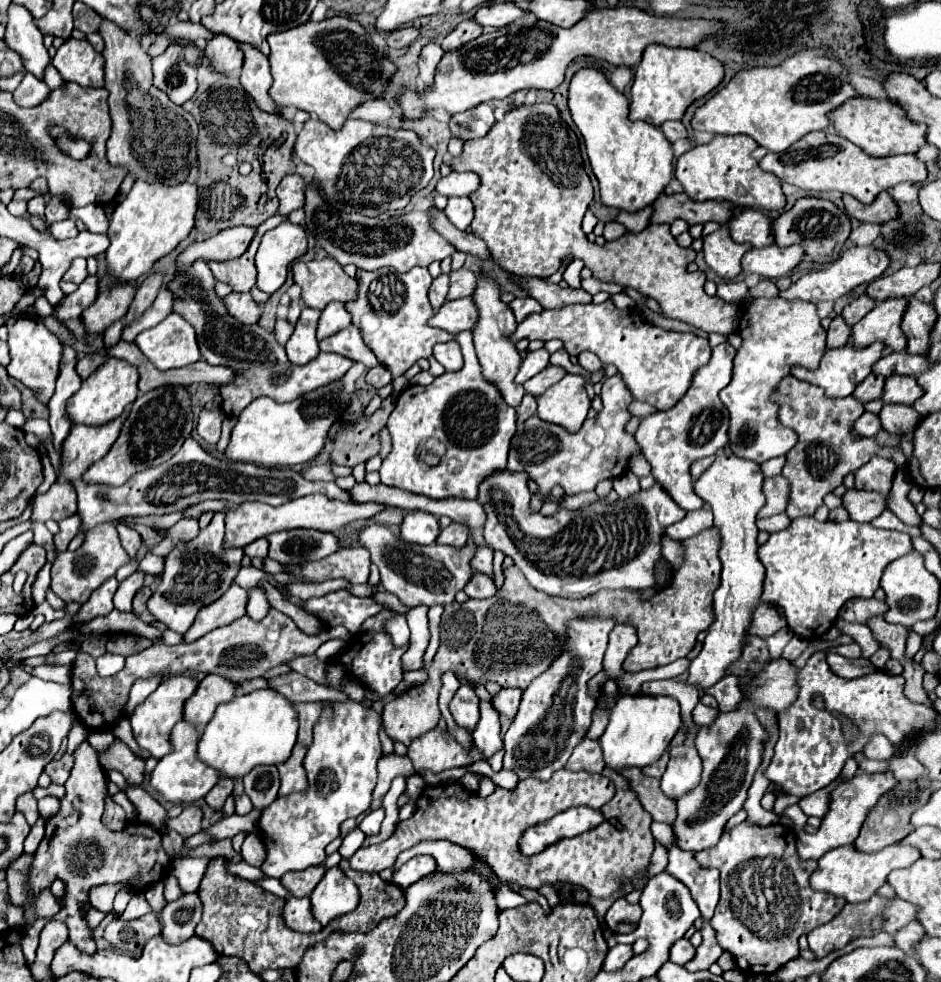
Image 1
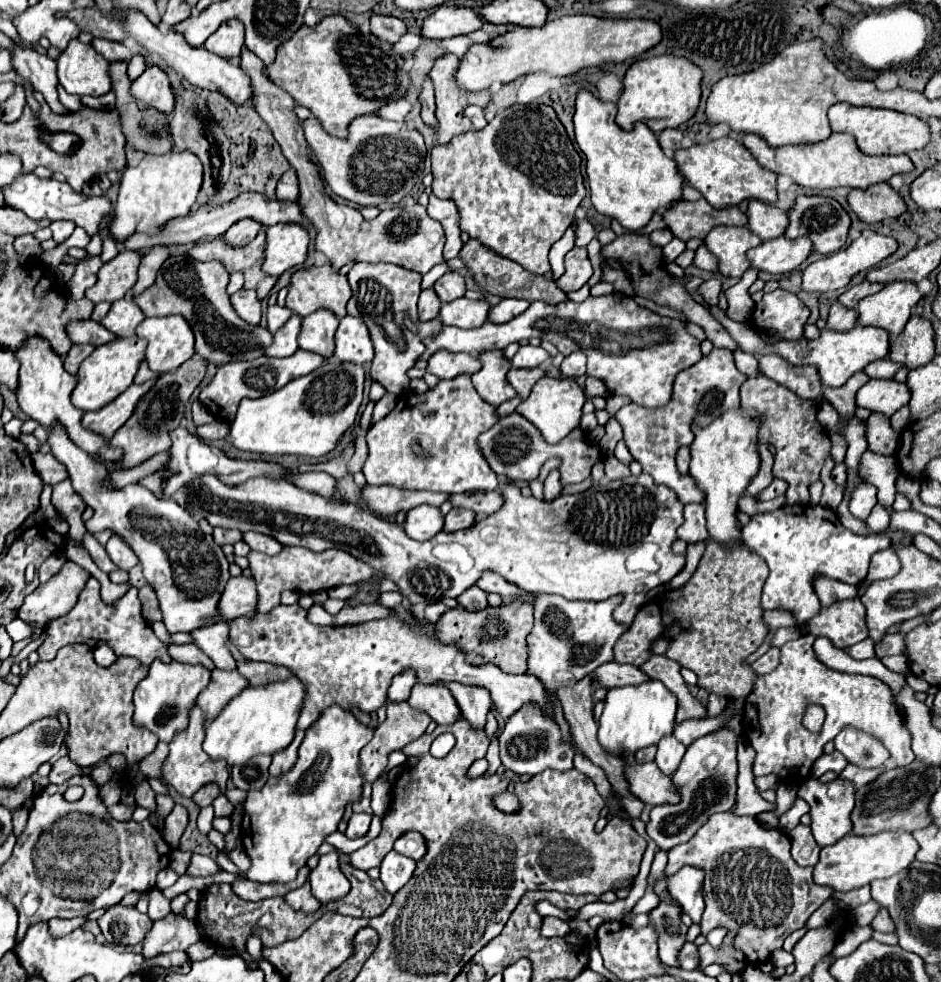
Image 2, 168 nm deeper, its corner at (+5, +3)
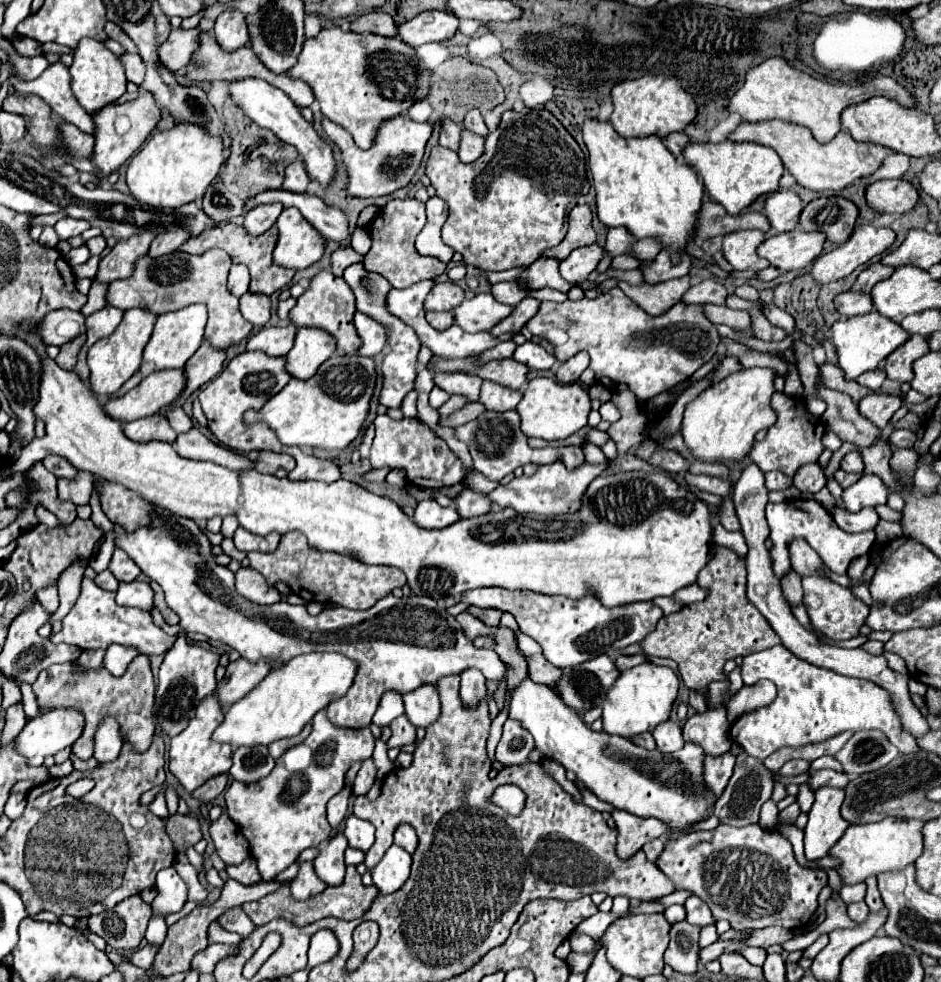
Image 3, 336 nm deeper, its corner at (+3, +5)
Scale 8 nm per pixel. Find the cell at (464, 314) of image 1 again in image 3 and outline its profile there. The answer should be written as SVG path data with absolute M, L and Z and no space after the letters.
M477 293L473 299L465 299L461 305L457 305L457 309L453 309L455 323L469 333L489 331L509 313L511 307L495 301L491 293Z

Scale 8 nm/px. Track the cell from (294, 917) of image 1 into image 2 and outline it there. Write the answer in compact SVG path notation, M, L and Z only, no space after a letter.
M305 881L299 889L291 891L285 899L287 899L287 903L289 903L293 909L303 911L303 913L313 913L313 911L317 911L317 909L321 907L319 899L315 899L315 897L313 897L313 893L311 893L309 881Z

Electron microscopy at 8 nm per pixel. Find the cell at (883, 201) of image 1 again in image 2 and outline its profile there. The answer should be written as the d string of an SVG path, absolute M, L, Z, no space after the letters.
M877 183L867 189L853 189L847 199L855 215L865 223L895 219L907 209L903 197L889 183Z

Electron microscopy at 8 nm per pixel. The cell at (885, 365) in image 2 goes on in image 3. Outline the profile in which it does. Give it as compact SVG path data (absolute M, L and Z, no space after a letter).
M883 369L865 371L863 375L859 375L859 377L857 377L857 381L859 381L861 385L869 387L871 391L877 391L877 389L883 385L883 381L885 381L885 371L883 371Z

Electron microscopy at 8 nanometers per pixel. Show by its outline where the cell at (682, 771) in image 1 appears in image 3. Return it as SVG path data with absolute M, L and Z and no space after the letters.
M665 721L663 725L657 725L657 729L653 729L653 737L661 753L673 753L681 749L681 745L685 743L681 735L681 727L675 721Z

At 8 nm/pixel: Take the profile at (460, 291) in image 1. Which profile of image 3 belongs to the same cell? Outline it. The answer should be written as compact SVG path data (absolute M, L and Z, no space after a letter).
M437 283L425 299L425 311L451 311L463 301L463 289L453 283Z

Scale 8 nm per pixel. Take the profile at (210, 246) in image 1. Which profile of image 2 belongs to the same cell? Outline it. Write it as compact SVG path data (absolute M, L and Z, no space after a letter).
M243 219L243 221L235 223L233 227L229 227L229 231L223 237L233 247L241 247L241 245L247 245L249 241L253 241L257 237L257 233L261 231L261 227L263 225L259 221L255 221L255 219Z

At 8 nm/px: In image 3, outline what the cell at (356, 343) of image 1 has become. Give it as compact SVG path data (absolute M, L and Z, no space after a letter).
M357 311L355 313L355 327L357 327L357 333L359 333L361 341L363 341L361 349L357 349L357 355L373 357L385 347L387 333L385 333L385 327L381 323L377 323L371 317Z

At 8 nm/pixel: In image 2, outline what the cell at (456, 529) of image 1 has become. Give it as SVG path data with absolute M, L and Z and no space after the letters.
M453 507L447 515L445 515L445 527L443 531L459 531L459 529L467 529L475 523L475 513L471 509L461 509L461 507Z

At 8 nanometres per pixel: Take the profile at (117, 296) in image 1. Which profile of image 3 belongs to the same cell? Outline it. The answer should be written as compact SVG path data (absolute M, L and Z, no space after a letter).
M141 233L127 241L119 241L99 263L99 271L95 275L97 283L111 283L113 279L127 279L133 275L135 263L139 257L147 255L149 243L153 241L153 233Z

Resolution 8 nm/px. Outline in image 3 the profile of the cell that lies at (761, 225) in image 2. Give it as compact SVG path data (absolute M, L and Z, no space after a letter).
M789 189L789 191L777 191L769 195L769 199L765 201L763 215L769 219L769 225L777 233L785 233L785 231L795 229L801 209L803 205L801 205L799 195Z

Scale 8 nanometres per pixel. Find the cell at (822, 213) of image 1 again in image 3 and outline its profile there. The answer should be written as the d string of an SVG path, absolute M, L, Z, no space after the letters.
M839 195L819 197L805 205L799 225L803 231L821 231L827 241L841 245L851 237L857 213L857 207Z

